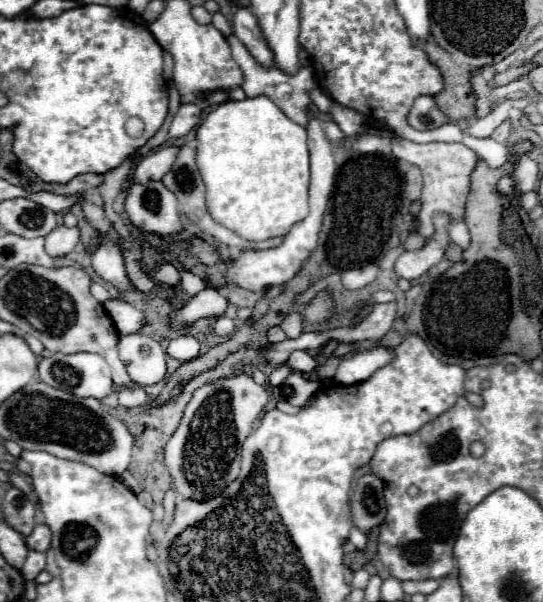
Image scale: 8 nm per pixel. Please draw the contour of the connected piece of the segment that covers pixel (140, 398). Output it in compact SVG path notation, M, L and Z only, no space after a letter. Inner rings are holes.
M124 387L118 389L118 401L126 409L138 409L148 403L148 393L142 387Z

